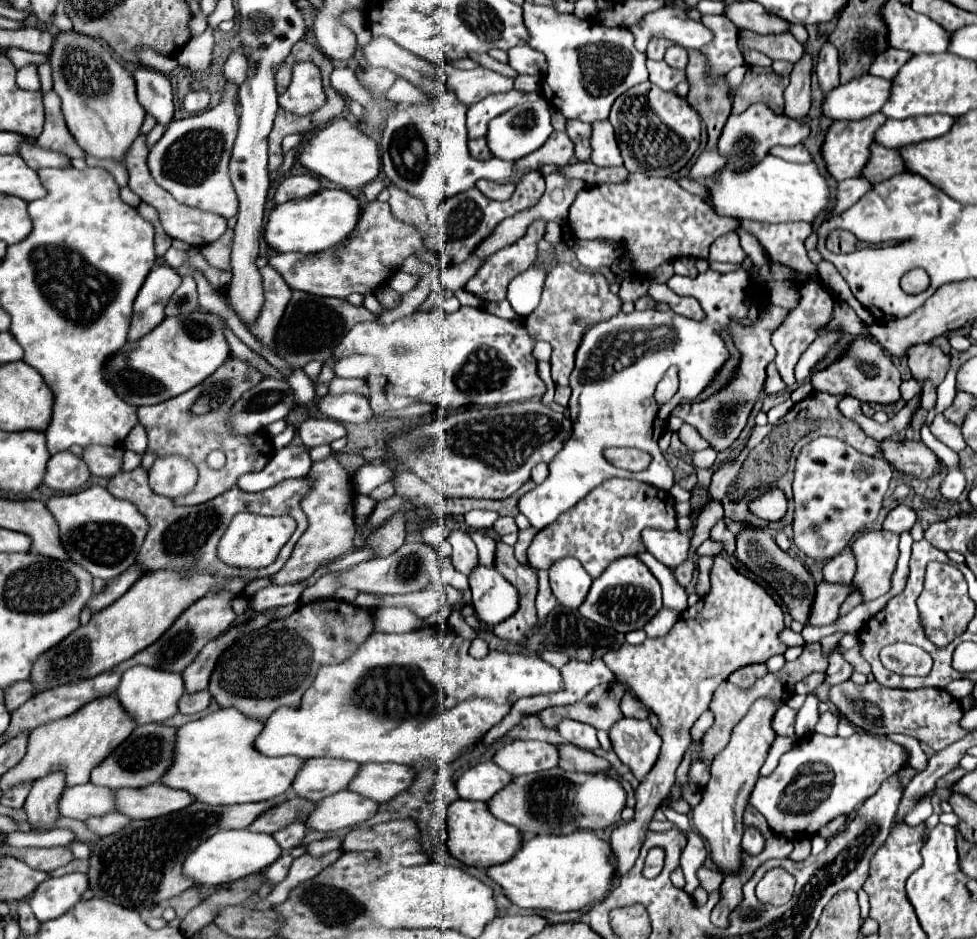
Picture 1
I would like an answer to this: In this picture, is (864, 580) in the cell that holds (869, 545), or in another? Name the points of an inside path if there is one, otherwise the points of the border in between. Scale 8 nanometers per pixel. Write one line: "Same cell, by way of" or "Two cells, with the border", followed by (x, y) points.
Same cell, by way of (870, 563)

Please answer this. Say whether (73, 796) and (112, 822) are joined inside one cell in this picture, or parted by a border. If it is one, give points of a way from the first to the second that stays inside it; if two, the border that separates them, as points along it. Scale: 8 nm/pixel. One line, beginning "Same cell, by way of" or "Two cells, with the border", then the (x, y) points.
Two cells, with the border (85, 822), (89, 818), (104, 816), (105, 814), (111, 813), (115, 810)

